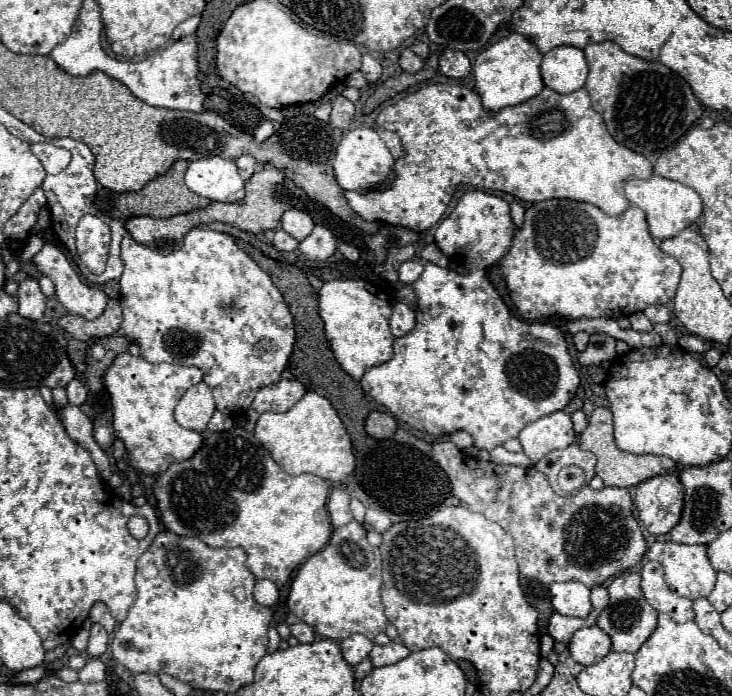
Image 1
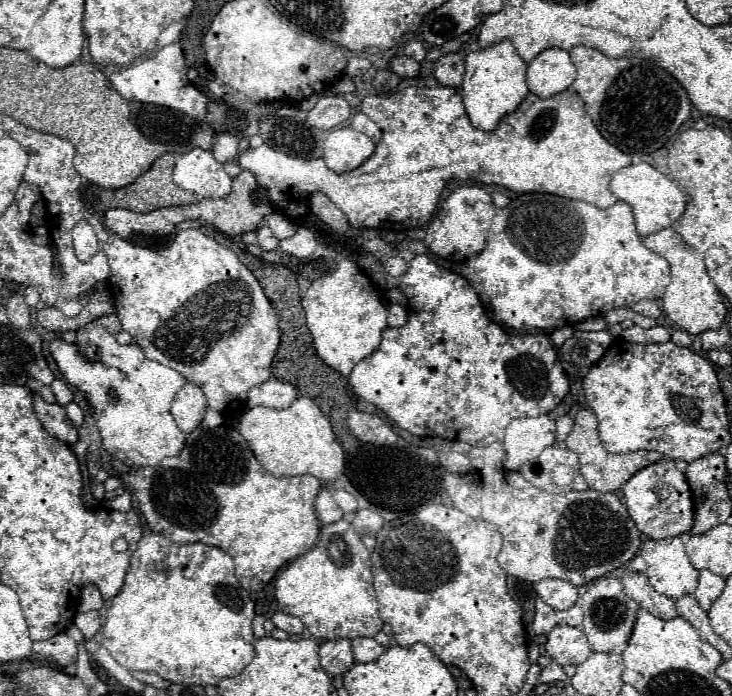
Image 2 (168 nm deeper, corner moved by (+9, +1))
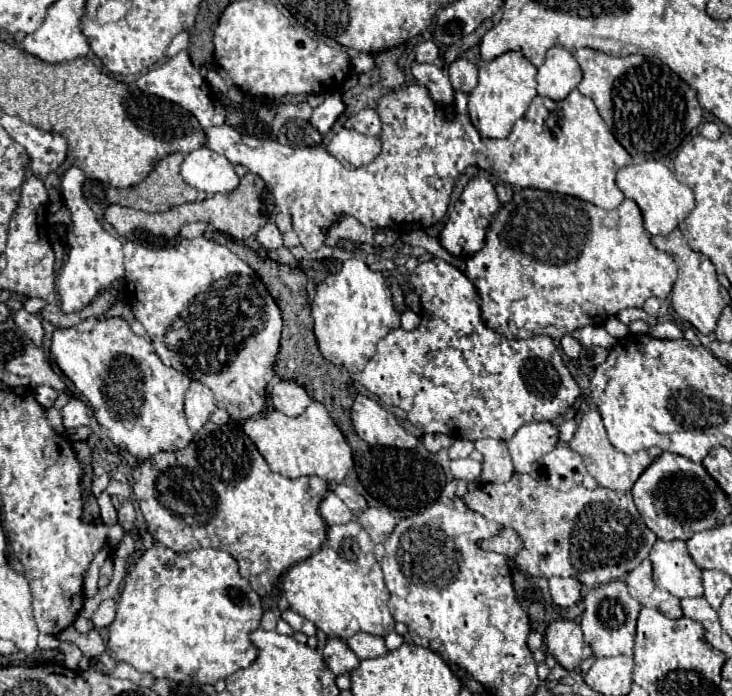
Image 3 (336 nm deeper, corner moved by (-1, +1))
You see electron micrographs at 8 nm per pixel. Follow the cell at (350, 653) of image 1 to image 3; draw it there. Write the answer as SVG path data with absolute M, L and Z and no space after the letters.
M330 639L324 647L322 647L322 657L326 667L334 673L334 675L344 675L350 673L352 669L358 667L358 657L350 651L350 647L342 641L342 639Z

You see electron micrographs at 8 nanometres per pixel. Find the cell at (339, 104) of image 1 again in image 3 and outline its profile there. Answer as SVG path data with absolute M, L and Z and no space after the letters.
M328 93L324 103L318 105L314 111L312 111L312 117L310 117L310 125L316 127L320 133L328 133L330 127L334 125L334 121L338 119L338 115L344 111L344 103L340 99L338 93Z

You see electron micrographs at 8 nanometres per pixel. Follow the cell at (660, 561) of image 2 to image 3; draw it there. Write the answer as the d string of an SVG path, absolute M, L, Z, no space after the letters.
M656 541L654 547L650 549L650 563L652 563L652 579L656 583L656 587L666 589L668 593L676 595L676 597L700 597L704 593L702 587L702 571L696 567L696 563L692 561L692 557L686 551L686 543L684 541Z

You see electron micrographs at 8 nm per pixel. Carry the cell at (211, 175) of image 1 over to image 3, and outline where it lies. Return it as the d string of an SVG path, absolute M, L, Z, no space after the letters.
M200 147L184 157L180 175L190 187L200 189L206 195L230 193L238 187L238 175L234 173L232 163L224 155L206 147Z

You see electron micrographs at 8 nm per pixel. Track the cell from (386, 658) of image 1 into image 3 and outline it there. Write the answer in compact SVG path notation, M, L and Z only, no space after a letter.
M356 633L352 635L346 645L354 651L354 655L358 659L370 659L370 657L380 657L384 655L388 649L384 645L382 637L374 637L370 633Z

